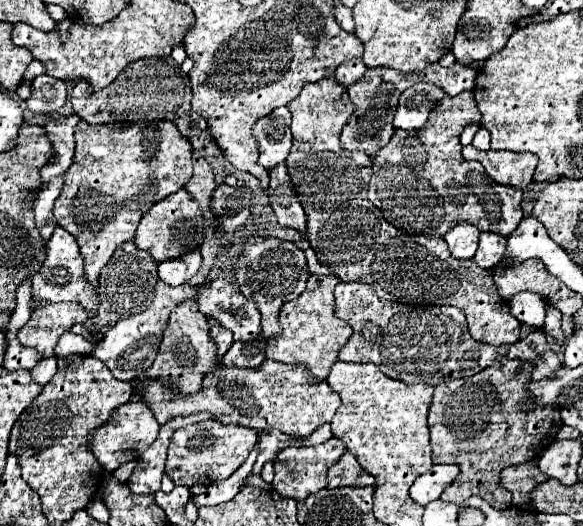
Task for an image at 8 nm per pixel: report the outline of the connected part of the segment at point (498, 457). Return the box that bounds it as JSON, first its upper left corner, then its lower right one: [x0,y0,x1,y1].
[428,359,562,509]

